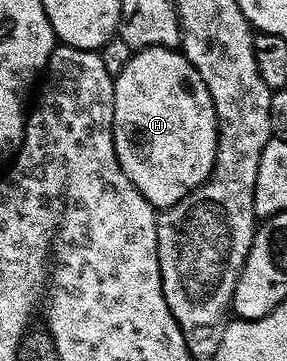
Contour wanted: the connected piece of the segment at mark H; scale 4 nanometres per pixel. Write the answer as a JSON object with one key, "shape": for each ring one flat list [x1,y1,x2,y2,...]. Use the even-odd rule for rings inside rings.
{"shape":[[143,47,135,50,131,54,128,65,124,65,122,72,114,76,114,148,116,149,116,157,120,161,120,169,124,169,124,173,128,177,128,181,132,181,132,185,136,185,136,189,140,189,142,196,156,209,165,209,176,205,176,201,180,201,190,191,194,191,200,186,214,168,218,152,218,118,214,112,212,97,207,93,208,85,200,83,198,91,193,90,196,78,193,65,188,62,181,50,173,47]]}

